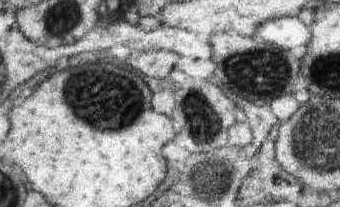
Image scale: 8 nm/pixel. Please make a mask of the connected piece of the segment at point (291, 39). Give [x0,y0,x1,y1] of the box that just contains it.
[256,16,312,51]

